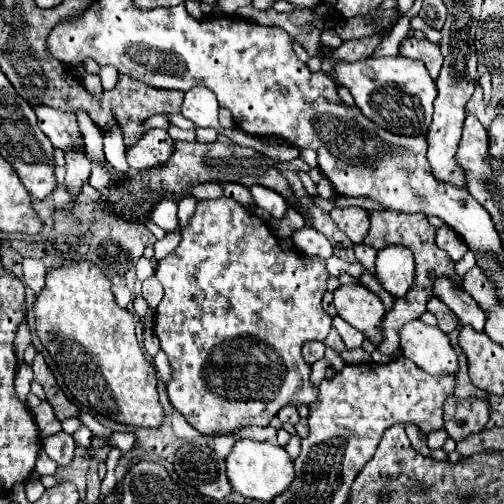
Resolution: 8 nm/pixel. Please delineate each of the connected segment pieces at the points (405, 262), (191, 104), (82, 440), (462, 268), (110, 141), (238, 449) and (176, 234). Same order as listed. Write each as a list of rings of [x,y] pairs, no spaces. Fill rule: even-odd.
[[[386,245],[376,255],[376,277],[392,297],[404,297],[414,281],[412,251],[404,245]]]
[[[198,85],[186,93],[180,113],[186,119],[190,119],[196,127],[214,127],[217,131],[223,130],[218,121],[216,95],[202,85]]]
[[[80,427],[72,437],[74,437],[76,445],[80,445],[80,447],[84,447],[84,449],[88,449],[88,447],[90,447],[92,433],[90,433],[90,429],[88,429],[88,427]]]
[[[471,250],[468,251],[458,262],[455,264],[456,273],[460,279],[464,278],[466,272],[476,265],[475,255]]]
[[[118,131],[106,133],[104,135],[104,155],[108,159],[108,163],[114,169],[130,169],[126,163],[126,147],[124,147],[124,139]]]
[[[238,439],[234,443],[234,449],[226,459],[226,469],[232,489],[248,499],[258,499],[258,501],[274,501],[274,497],[278,497],[278,493],[284,493],[284,489],[288,489],[288,485],[296,477],[294,463],[282,447],[250,439]]]
[[[178,226],[174,231],[167,233],[165,237],[156,241],[154,244],[154,252],[157,260],[163,259],[176,249],[178,243],[180,243],[181,229]]]

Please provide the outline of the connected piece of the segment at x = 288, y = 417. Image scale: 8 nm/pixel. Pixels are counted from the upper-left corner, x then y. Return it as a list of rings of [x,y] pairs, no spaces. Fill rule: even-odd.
[[[288,405],[288,407],[284,407],[284,409],[278,413],[278,419],[280,419],[282,423],[290,423],[290,425],[296,425],[296,423],[300,421],[300,415],[298,415],[298,409],[296,409],[296,407]]]

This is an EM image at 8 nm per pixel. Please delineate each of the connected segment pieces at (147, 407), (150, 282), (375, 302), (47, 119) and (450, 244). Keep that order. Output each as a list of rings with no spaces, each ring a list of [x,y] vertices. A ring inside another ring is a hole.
[[[78,261],[78,263],[72,265],[72,267],[58,267],[58,269],[50,271],[50,273],[46,275],[46,287],[44,287],[42,293],[36,297],[34,313],[36,313],[36,333],[38,333],[40,341],[42,341],[42,345],[48,349],[50,357],[56,361],[58,371],[60,371],[60,375],[62,375],[62,379],[64,379],[64,385],[70,389],[70,393],[74,395],[74,399],[76,399],[80,405],[90,407],[94,413],[104,415],[104,417],[108,417],[108,419],[112,419],[112,421],[116,421],[116,423],[124,423],[124,425],[132,425],[132,427],[152,427],[152,429],[156,429],[156,427],[162,425],[162,421],[164,421],[164,409],[162,409],[162,405],[160,405],[160,401],[158,401],[156,377],[154,377],[156,371],[154,371],[154,367],[146,361],[146,357],[144,357],[144,353],[142,353],[142,349],[140,349],[140,345],[138,345],[138,339],[136,339],[136,333],[134,333],[134,317],[132,317],[132,313],[130,313],[128,309],[122,309],[122,307],[114,301],[114,295],[112,295],[112,291],[110,291],[110,279],[100,271],[100,267],[96,267],[96,265],[90,263],[90,261]],[[90,315],[92,315],[92,321],[86,323],[86,319],[88,319]]]
[[[154,275],[142,283],[142,295],[152,309],[156,309],[156,305],[162,301],[162,285],[160,281],[156,281]]]
[[[358,283],[342,285],[334,291],[334,305],[338,315],[374,345],[378,345],[384,339],[380,323],[384,319],[386,307],[368,287],[362,287]]]
[[[46,105],[34,107],[34,113],[38,117],[38,127],[52,141],[54,149],[62,149],[64,153],[76,151],[76,153],[86,155],[84,139],[82,139],[82,133],[78,129],[74,113],[52,109]]]
[[[446,225],[436,231],[436,243],[438,243],[438,247],[444,249],[454,261],[458,261],[458,259],[468,251],[468,247],[464,245],[464,241],[460,241],[460,235],[458,235],[454,229],[448,229]]]

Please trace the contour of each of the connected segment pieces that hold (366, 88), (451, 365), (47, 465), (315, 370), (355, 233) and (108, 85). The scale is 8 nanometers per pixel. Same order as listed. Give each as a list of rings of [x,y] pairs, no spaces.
[[[368,57],[346,63],[336,59],[330,71],[336,85],[348,87],[364,117],[396,135],[426,135],[432,121],[432,103],[436,99],[436,83],[428,75],[422,61],[408,57]]]
[[[420,319],[406,323],[400,331],[400,345],[404,357],[434,377],[458,373],[458,355],[438,325],[426,325]]]
[[[40,449],[34,470],[37,471],[40,476],[52,476],[55,474],[57,468],[56,462],[50,459],[43,449]]]
[[[320,359],[320,361],[316,361],[316,363],[312,365],[312,381],[314,381],[314,383],[320,383],[320,381],[324,379],[326,367],[330,367],[330,361],[328,361],[328,359]]]
[[[334,207],[330,211],[330,217],[334,223],[350,237],[352,243],[362,243],[366,233],[368,233],[368,221],[370,221],[370,211],[360,209],[360,207]]]
[[[108,65],[100,68],[99,77],[104,90],[113,89],[118,81],[118,71],[115,67]]]

